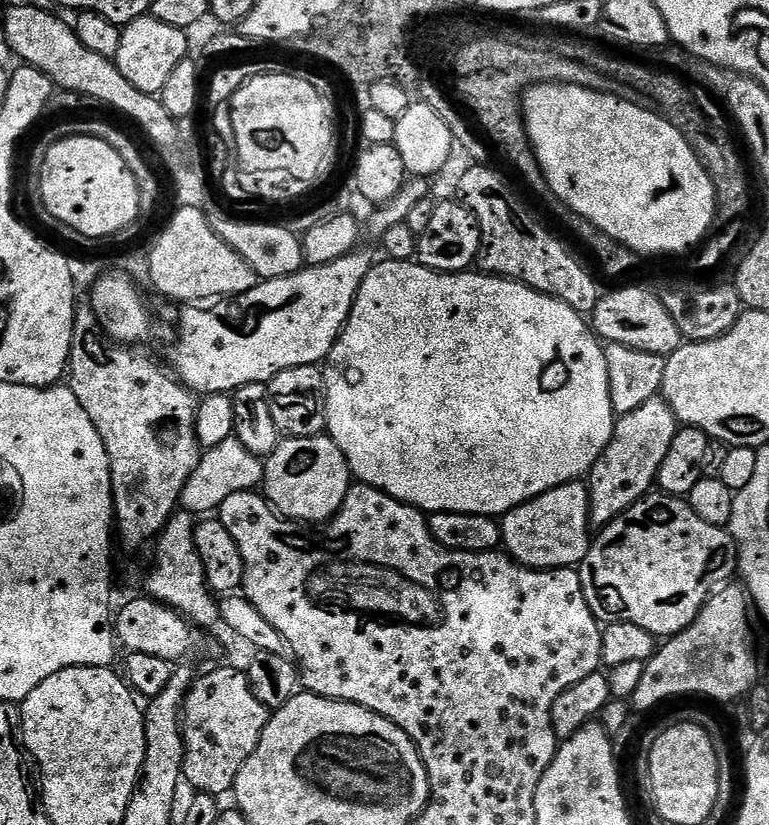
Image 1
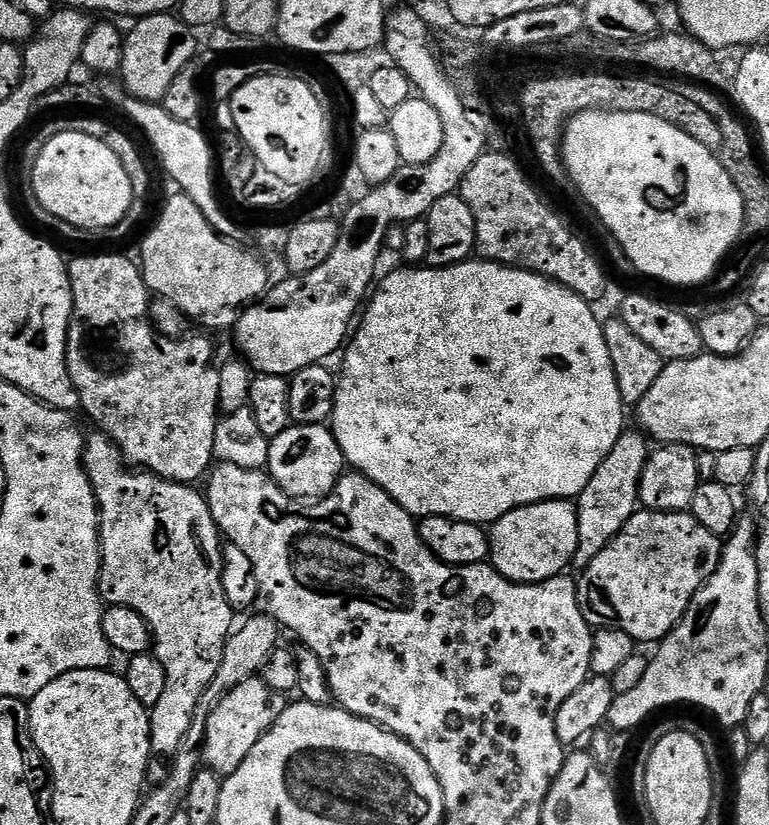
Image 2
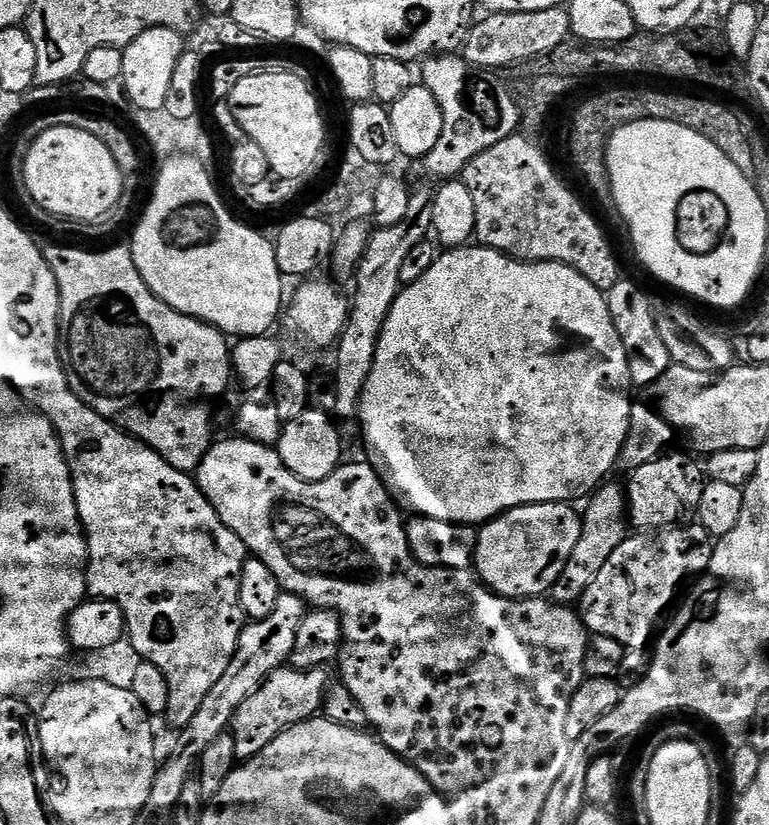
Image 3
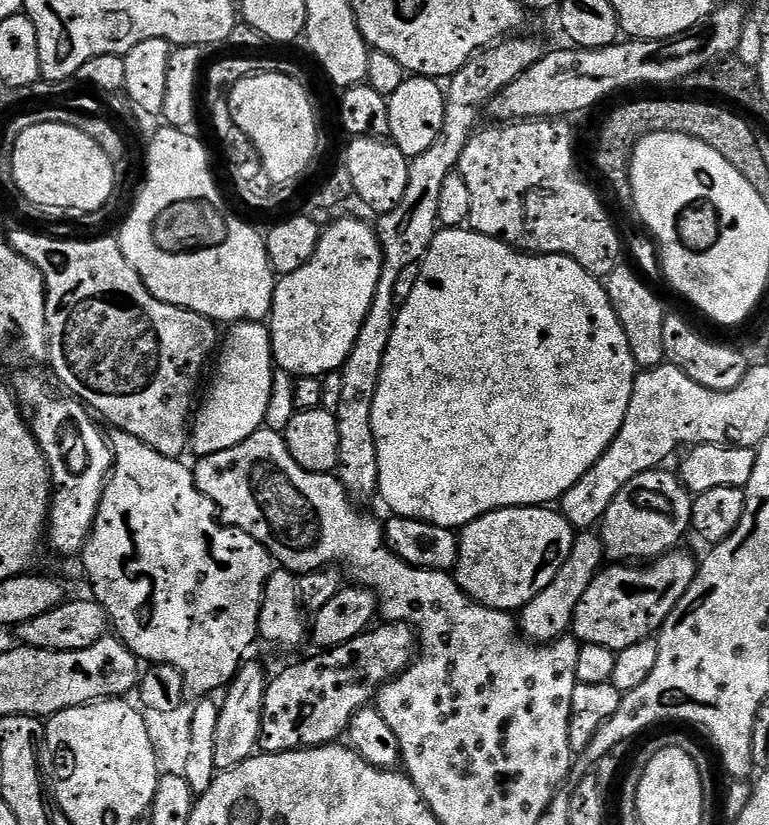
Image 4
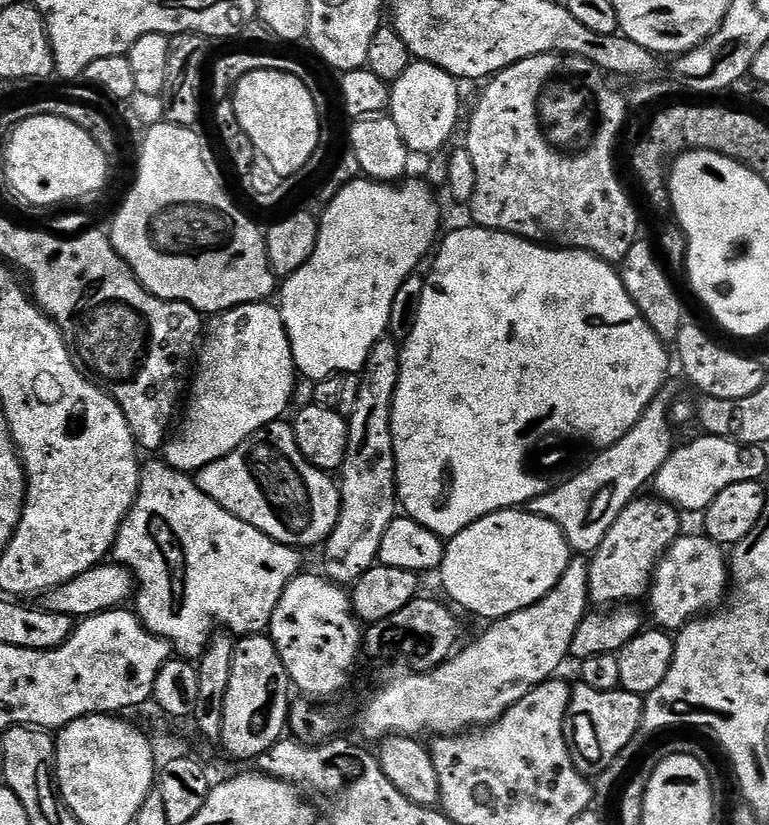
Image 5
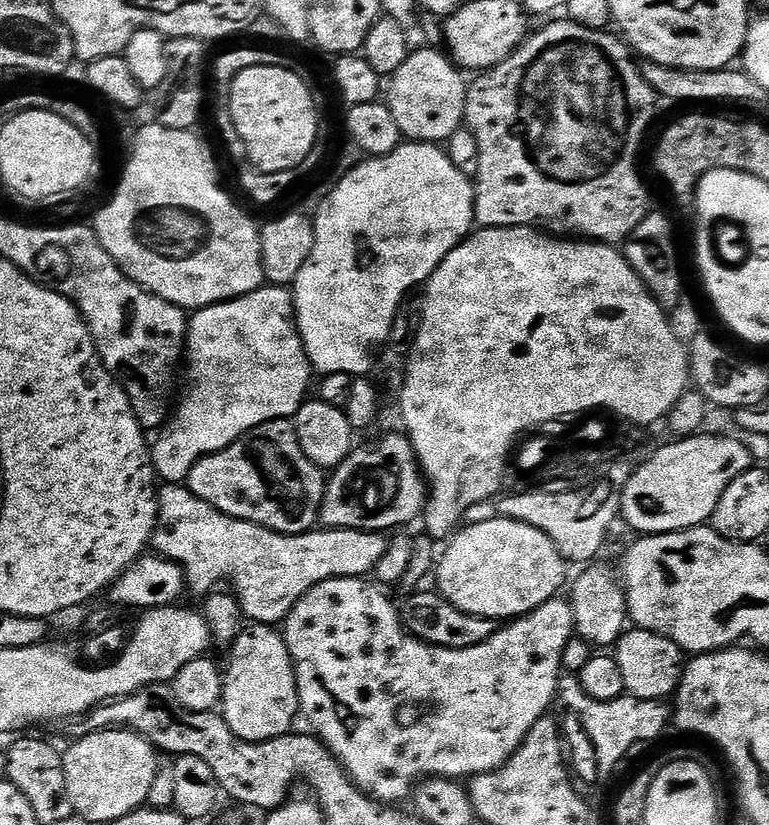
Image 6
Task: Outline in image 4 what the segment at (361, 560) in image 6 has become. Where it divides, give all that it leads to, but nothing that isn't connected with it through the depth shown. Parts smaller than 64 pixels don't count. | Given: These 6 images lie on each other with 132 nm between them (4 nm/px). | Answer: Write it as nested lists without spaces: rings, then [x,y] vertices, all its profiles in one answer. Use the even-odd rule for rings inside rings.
[[[116,430],[111,433],[112,470],[108,478],[108,485],[100,499],[96,510],[96,517],[92,523],[92,532],[84,543],[82,557],[84,556],[84,572],[92,583],[91,595],[96,603],[103,606],[115,635],[131,650],[136,659],[141,662],[153,664],[169,664],[182,674],[185,693],[192,692],[196,698],[204,698],[209,694],[219,693],[221,689],[232,683],[232,677],[240,671],[240,665],[245,659],[248,647],[258,640],[260,630],[260,602],[264,597],[264,586],[269,574],[274,571],[272,555],[267,552],[259,542],[250,534],[237,528],[229,528],[227,524],[217,519],[218,509],[208,496],[202,495],[196,489],[196,478],[191,467],[188,468],[179,459],[158,454],[146,442],[134,438],[130,434]]]

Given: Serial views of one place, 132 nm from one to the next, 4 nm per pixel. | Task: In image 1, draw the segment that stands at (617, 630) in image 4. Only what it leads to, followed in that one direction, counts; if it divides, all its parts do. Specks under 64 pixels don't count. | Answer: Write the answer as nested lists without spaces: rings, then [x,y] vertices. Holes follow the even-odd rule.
[[[653,490],[634,502],[618,518],[603,525],[589,543],[588,553],[578,565],[586,602],[596,619],[604,624],[630,622],[642,626],[651,636],[671,638],[686,630],[698,618],[704,603],[717,588],[729,583],[738,572],[736,544],[727,527],[702,522],[688,505],[687,499],[666,496]]]

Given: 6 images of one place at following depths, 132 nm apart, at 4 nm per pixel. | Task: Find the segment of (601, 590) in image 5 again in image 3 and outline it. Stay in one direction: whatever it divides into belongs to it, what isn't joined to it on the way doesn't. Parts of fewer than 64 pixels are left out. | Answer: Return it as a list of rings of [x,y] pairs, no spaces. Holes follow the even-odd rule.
[[[661,454],[656,459],[646,462],[646,466],[638,466],[631,469],[632,476],[626,483],[626,520],[629,525],[633,524],[636,530],[659,530],[670,528],[681,523],[684,515],[695,509],[700,489],[702,487],[702,468],[695,464],[688,456],[668,456]]]

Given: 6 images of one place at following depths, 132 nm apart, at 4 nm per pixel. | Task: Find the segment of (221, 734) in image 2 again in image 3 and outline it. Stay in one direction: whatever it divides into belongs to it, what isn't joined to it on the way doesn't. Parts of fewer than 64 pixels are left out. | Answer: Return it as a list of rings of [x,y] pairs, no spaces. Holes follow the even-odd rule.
[[[285,666],[270,674],[266,682],[262,682],[260,689],[238,710],[232,718],[230,725],[230,735],[234,742],[237,761],[250,760],[266,750],[278,734],[282,734],[290,726],[301,724],[313,719],[321,711],[326,693],[329,691],[327,671],[324,668],[312,668],[309,672],[304,672],[301,668]]]

